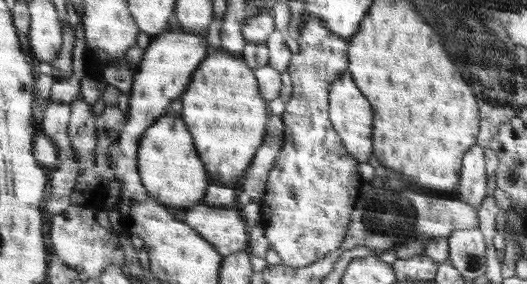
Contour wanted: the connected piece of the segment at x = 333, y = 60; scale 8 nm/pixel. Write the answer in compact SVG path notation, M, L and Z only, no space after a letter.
M307 16L297 42L299 52L291 56L290 66L287 68L293 92L290 100L285 103L285 112L281 115L285 129L284 143L269 174L266 192L259 200L260 225L264 228L269 249L274 249L278 253L282 264L292 268L308 266L339 248L348 234L354 204L358 200L360 186L364 183L358 174L358 161L350 157L340 134L328 120L328 90L332 82L336 82L349 66L344 39L323 25L319 18Z

